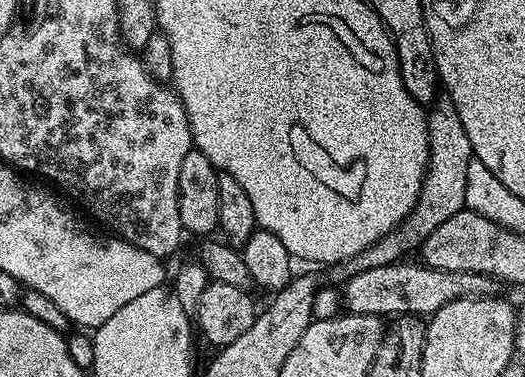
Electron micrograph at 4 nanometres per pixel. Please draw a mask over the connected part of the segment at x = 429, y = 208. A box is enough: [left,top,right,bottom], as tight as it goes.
[330,94,474,285]

